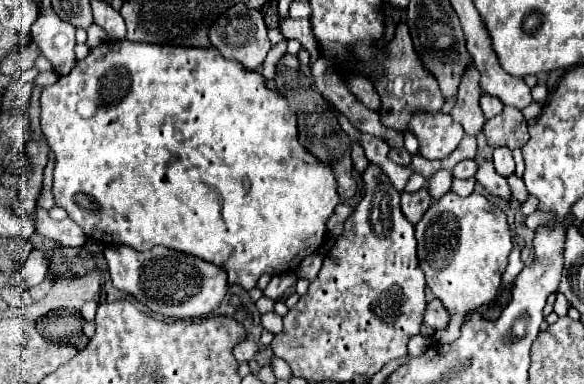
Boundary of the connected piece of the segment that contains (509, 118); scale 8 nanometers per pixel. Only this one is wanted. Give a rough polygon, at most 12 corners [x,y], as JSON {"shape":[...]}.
{"shape":[[505,107],[483,127],[489,147],[521,149],[529,141],[521,111]]}

